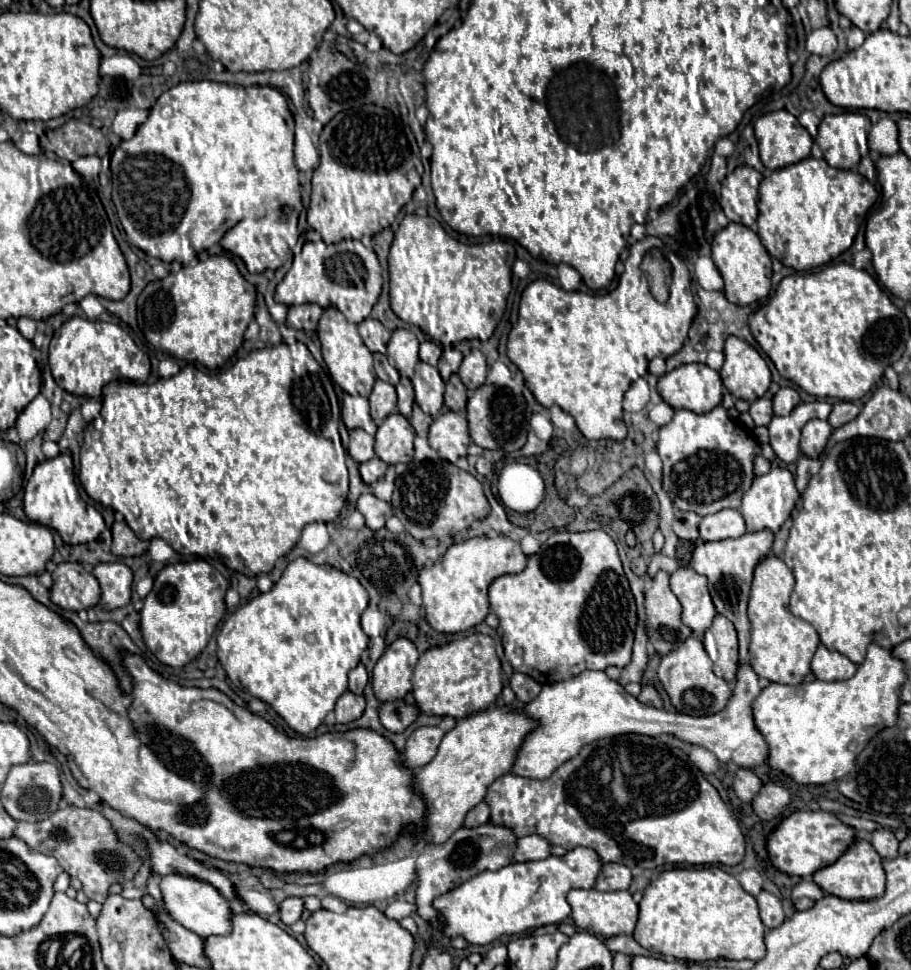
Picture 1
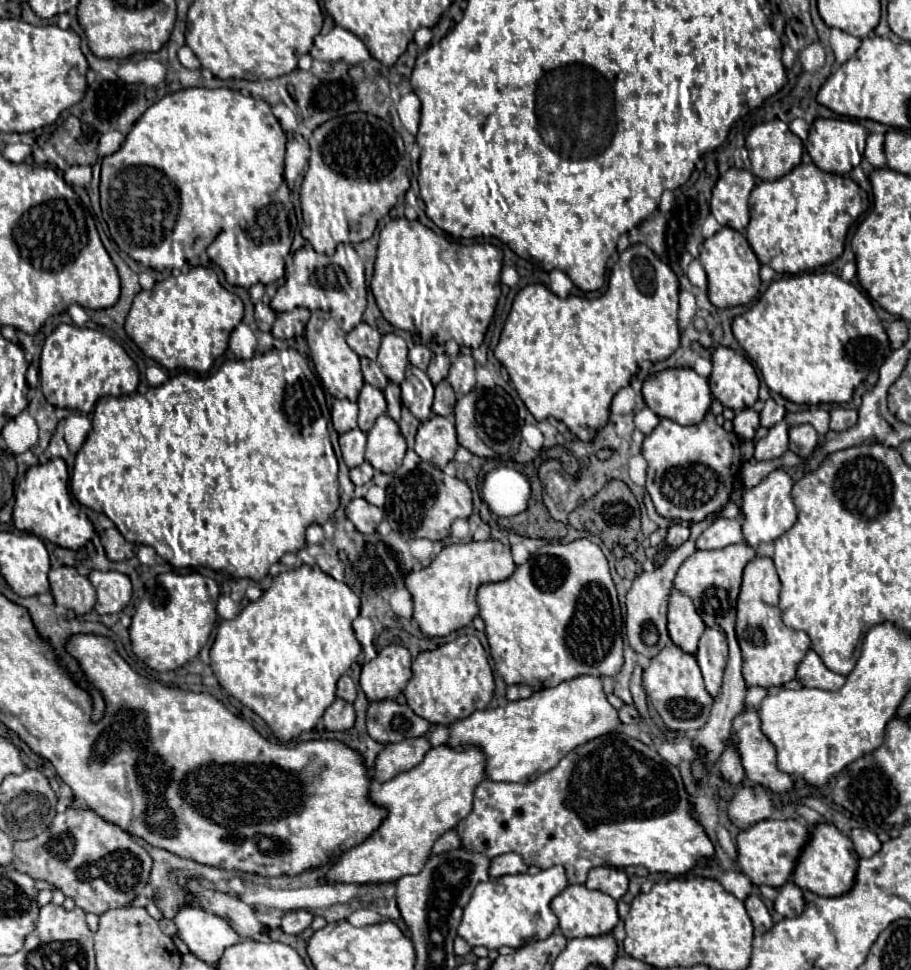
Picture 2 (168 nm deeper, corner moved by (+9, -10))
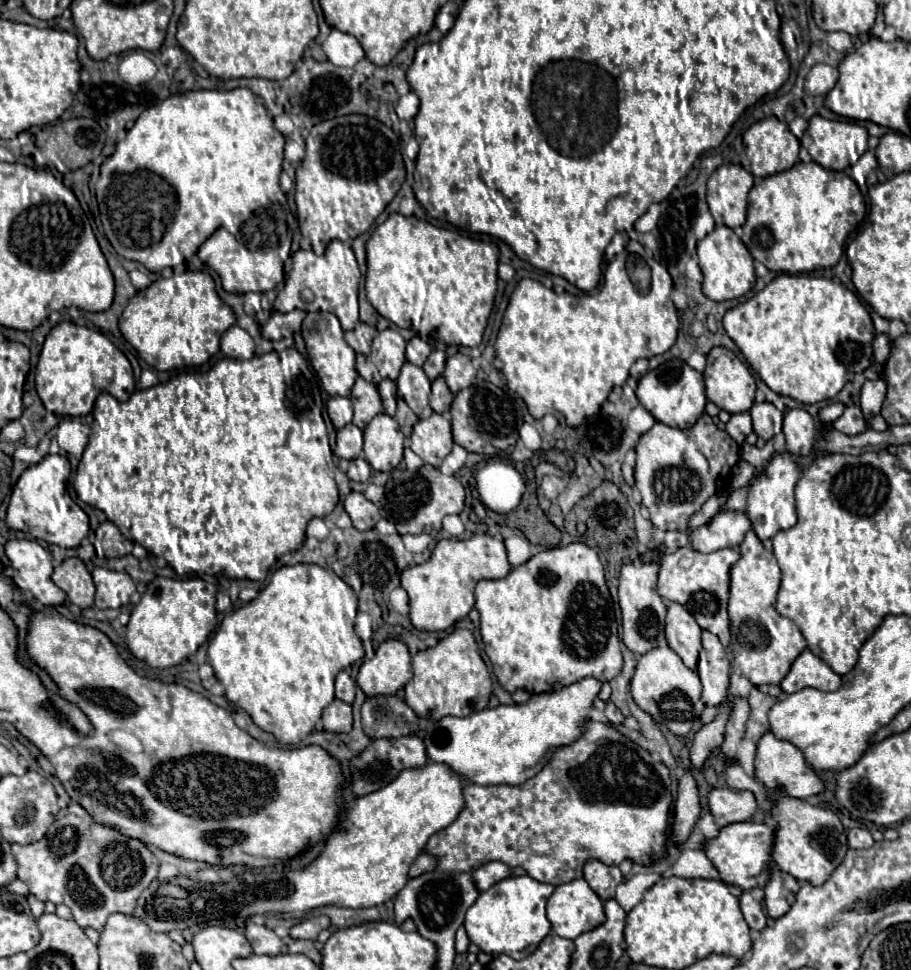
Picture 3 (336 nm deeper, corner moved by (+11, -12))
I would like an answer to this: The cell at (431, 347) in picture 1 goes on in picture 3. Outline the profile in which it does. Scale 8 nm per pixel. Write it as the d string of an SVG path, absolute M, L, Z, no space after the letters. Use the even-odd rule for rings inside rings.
M412 337L410 341L408 341L408 345L406 345L406 359L410 361L410 363L416 363L418 367L420 365L424 365L424 361L428 359L428 355L430 355L430 345L426 343L426 341L422 341L420 337Z

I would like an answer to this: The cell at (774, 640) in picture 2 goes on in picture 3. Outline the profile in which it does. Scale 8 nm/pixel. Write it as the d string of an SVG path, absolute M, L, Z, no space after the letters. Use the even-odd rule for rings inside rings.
M748 531L740 543L740 559L730 569L730 631L732 631L732 671L746 677L752 685L778 685L794 659L806 649L800 629L776 611L776 593L780 587L780 567L772 551L766 551L754 531Z

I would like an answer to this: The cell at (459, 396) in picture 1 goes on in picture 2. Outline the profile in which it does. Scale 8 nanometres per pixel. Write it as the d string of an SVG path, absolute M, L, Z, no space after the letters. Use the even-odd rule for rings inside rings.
M440 381L436 385L436 395L434 395L434 405L432 405L432 411L436 415L452 415L454 413L454 405L456 405L456 395L450 387L448 381Z

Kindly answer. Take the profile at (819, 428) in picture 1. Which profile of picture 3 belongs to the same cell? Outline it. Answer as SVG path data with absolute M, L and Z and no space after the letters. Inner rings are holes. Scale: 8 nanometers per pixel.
M790 409L784 415L784 435L788 453L808 455L816 443L816 425L806 409Z

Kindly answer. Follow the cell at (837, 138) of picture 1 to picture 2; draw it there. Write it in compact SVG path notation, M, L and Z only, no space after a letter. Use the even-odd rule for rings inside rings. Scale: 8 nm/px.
M838 118L816 119L810 127L806 151L822 171L844 175L861 163L867 135L866 129L858 122Z

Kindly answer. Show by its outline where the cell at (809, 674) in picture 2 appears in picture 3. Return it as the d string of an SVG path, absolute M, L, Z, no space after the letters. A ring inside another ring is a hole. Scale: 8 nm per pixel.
M804 649L792 663L790 673L782 679L780 689L784 695L790 695L804 687L814 687L820 691L836 691L840 685L842 685L842 677L834 673L810 649Z

